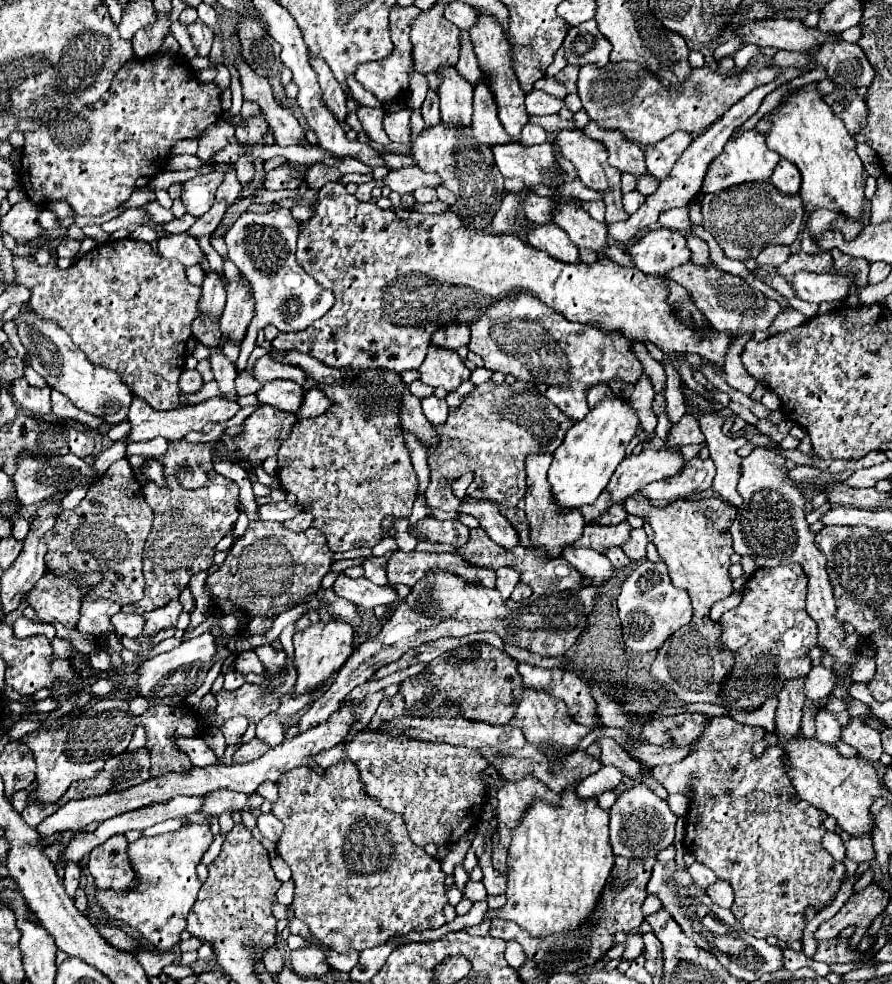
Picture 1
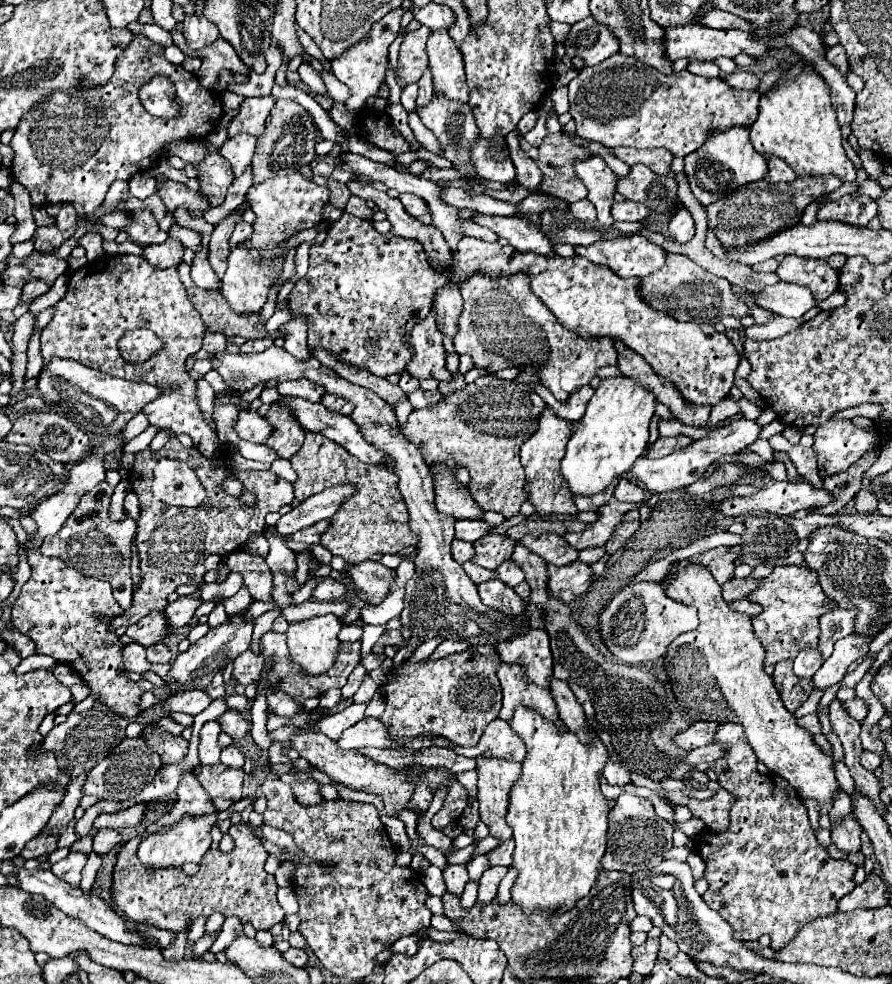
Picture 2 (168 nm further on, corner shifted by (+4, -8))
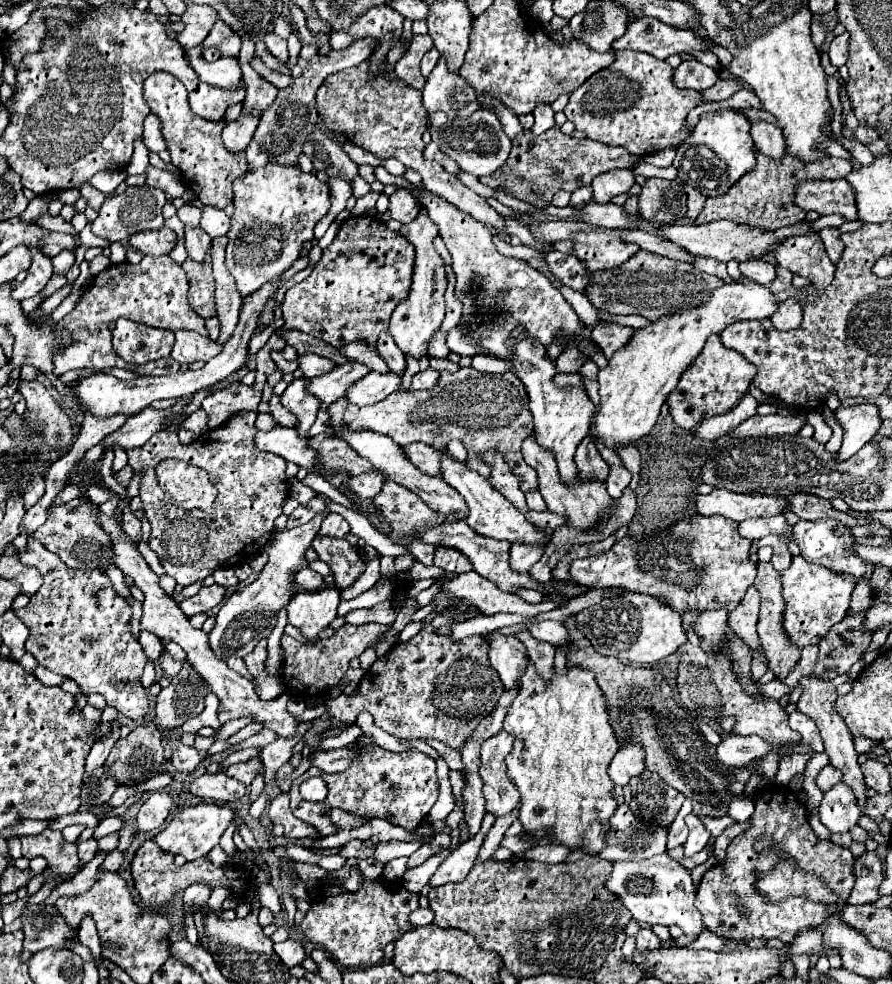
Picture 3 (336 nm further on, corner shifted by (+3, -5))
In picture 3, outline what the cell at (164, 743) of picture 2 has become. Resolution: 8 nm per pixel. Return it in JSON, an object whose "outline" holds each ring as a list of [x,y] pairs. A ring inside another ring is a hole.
{"outline":[[[32,533],[28,535],[26,551],[18,551],[16,555],[22,565],[36,567],[44,579],[38,593],[30,595],[30,603],[24,609],[16,611],[18,619],[30,629],[26,651],[32,653],[42,667],[76,681],[86,695],[100,693],[106,699],[106,703],[114,707],[120,715],[130,719],[144,719],[150,713],[150,701],[148,701],[148,691],[140,683],[140,677],[148,657],[142,645],[138,643],[138,639],[132,637],[128,627],[128,621],[132,617],[132,607],[124,597],[120,597],[112,589],[112,581],[108,579],[108,575],[98,569],[94,569],[92,573],[70,569],[60,561],[58,555],[46,551],[46,547],[42,547],[42,543],[34,539]]]}

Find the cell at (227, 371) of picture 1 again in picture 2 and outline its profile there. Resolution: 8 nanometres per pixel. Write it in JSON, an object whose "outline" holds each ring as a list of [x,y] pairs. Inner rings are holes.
{"outline":[[[205,330],[205,336],[203,336],[203,348],[207,352],[215,352],[215,350],[225,350],[225,336],[221,332],[211,332],[211,330]]]}

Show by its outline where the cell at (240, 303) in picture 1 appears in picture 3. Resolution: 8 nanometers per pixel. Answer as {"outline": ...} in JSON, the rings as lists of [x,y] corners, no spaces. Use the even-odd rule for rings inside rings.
{"outline":[[[268,163],[260,171],[252,171],[234,181],[234,215],[232,227],[228,231],[226,247],[226,267],[232,273],[236,287],[242,297],[256,293],[266,283],[274,281],[276,275],[282,275],[296,259],[304,241],[314,239],[314,225],[330,209],[330,187],[326,181],[320,181],[312,173],[304,173],[300,167],[278,167]]]}

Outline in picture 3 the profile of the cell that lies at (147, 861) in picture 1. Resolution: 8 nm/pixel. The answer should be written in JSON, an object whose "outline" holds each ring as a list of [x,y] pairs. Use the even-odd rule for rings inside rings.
{"outline":[[[200,803],[196,807],[188,807],[182,809],[170,823],[166,829],[158,831],[158,835],[154,837],[154,843],[172,855],[184,855],[188,861],[204,857],[210,853],[212,847],[218,845],[224,829],[228,827],[228,823],[234,819],[234,811],[230,807],[222,807],[222,805],[208,805],[208,803]]]}

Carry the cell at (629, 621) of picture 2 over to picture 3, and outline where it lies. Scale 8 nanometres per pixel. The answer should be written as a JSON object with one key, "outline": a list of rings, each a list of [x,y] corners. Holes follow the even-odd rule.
{"outline":[[[624,593],[620,597],[610,597],[592,605],[578,615],[580,631],[594,643],[602,655],[618,657],[630,663],[654,663],[672,655],[684,641],[686,633],[682,627],[682,617],[672,607],[664,605],[656,597],[642,593]]]}

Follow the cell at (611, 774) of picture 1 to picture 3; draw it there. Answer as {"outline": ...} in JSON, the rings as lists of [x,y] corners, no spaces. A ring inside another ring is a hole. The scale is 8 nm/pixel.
{"outline":[[[638,743],[626,745],[622,747],[612,763],[608,765],[608,775],[616,785],[626,785],[634,775],[640,775],[644,771],[644,755],[642,755],[642,747],[638,747]]]}

